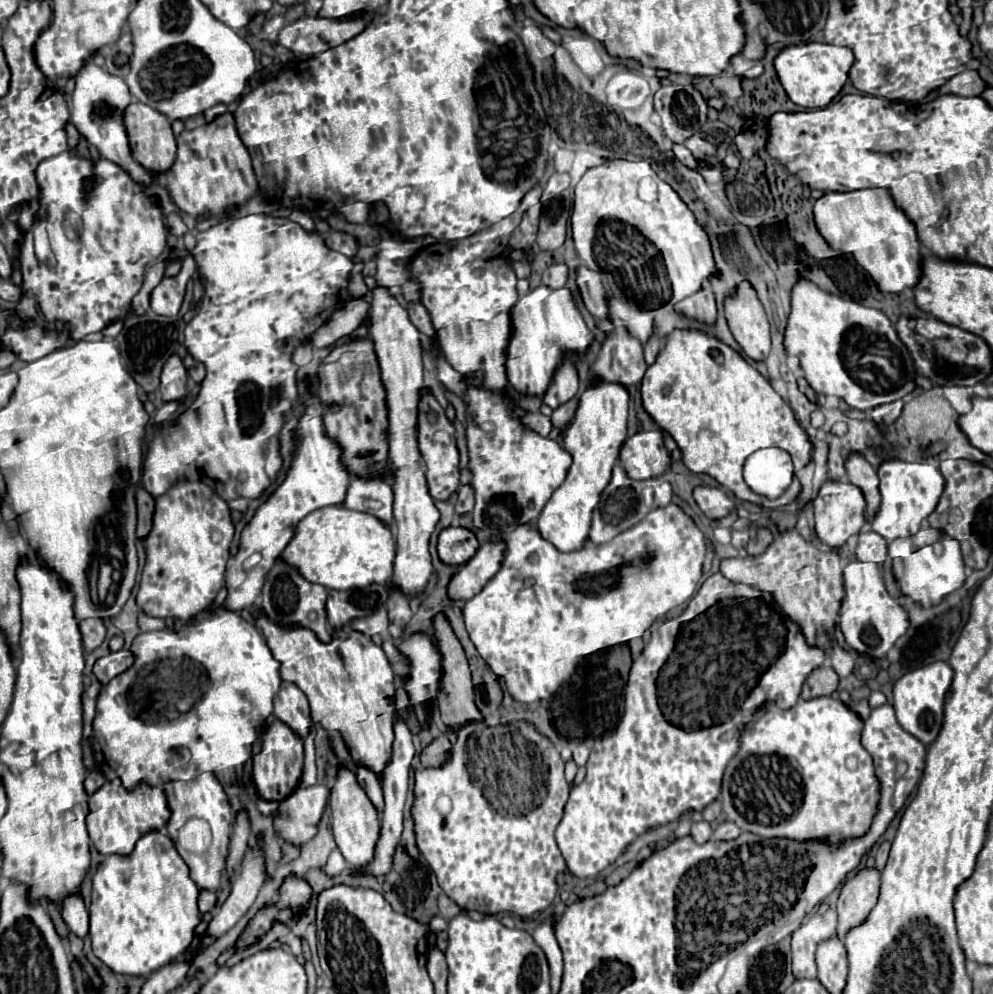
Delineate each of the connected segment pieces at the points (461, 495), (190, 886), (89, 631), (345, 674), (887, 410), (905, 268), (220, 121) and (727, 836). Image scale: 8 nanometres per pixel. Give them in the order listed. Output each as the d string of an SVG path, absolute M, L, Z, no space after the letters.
M471 484L459 486L455 512L457 512L457 514L465 514L465 512L471 512L471 510L473 510L473 486L471 486Z
M149 832L141 836L135 844L135 850L127 856L107 856L95 876L93 876L93 894L91 894L91 940L93 952L99 960L103 960L113 972L141 976L151 974L153 970L169 964L177 956L181 956L193 940L193 930L199 924L199 908L197 908L199 888L189 878L189 868L183 858L177 854L175 844L169 836L161 832Z
M87 618L79 622L79 630L81 630L81 642L83 642L83 650L85 654L93 652L105 638L105 624L101 618Z
M265 616L257 618L257 626L263 630L267 644L273 652L273 658L277 658L277 662L281 664L281 678L297 684L299 690L307 696L313 722L319 722L325 730L339 730L349 748L353 764L365 766L373 770L377 778L381 778L381 770L385 770L385 762L389 762L389 754L393 746L393 714L395 714L395 676L381 646L373 644L371 638L355 630L341 630L333 634L333 640L329 644L323 644L311 630L281 628Z
M897 400L897 402L889 402L885 406L875 406L871 410L871 418L877 422L877 424L893 424L899 414L903 410L903 400Z
M865 188L865 190L851 190L851 192L827 192L823 194L815 206L813 216L819 234L825 242L843 254L853 254L857 264L863 266L881 292L901 292L903 288L913 288L921 276L921 254L919 254L919 240L915 226L909 218L893 204L889 192L885 188Z
M223 112L209 124L181 132L177 138L177 158L173 166L151 176L157 186L171 194L173 204L191 216L205 214L221 218L259 192L251 156L235 130L235 118L231 112Z
M731 820L721 822L715 830L713 830L713 838L717 840L735 840L741 834L741 830L737 828L737 824L733 824Z

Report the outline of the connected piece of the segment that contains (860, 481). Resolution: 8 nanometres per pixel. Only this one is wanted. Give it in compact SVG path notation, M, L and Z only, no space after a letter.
M849 452L845 458L845 472L847 472L847 480L851 484L855 484L857 488L861 488L861 492L867 500L867 520L871 520L881 502L879 488L877 488L879 478L877 478L875 468L863 458L863 454Z

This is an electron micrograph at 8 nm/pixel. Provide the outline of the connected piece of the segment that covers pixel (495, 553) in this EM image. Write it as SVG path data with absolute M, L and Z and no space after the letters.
M485 542L479 546L479 550L459 566L459 570L451 576L447 584L447 594L451 600L463 600L467 602L475 594L481 592L481 588L495 576L495 572L501 566L503 560L503 542Z

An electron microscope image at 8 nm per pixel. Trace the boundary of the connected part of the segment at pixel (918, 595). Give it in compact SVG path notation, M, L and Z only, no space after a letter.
M921 528L915 536L889 542L887 552L893 560L893 574L901 586L901 592L923 608L939 604L947 594L955 592L965 582L965 564L959 550L959 542L949 538L943 530Z

